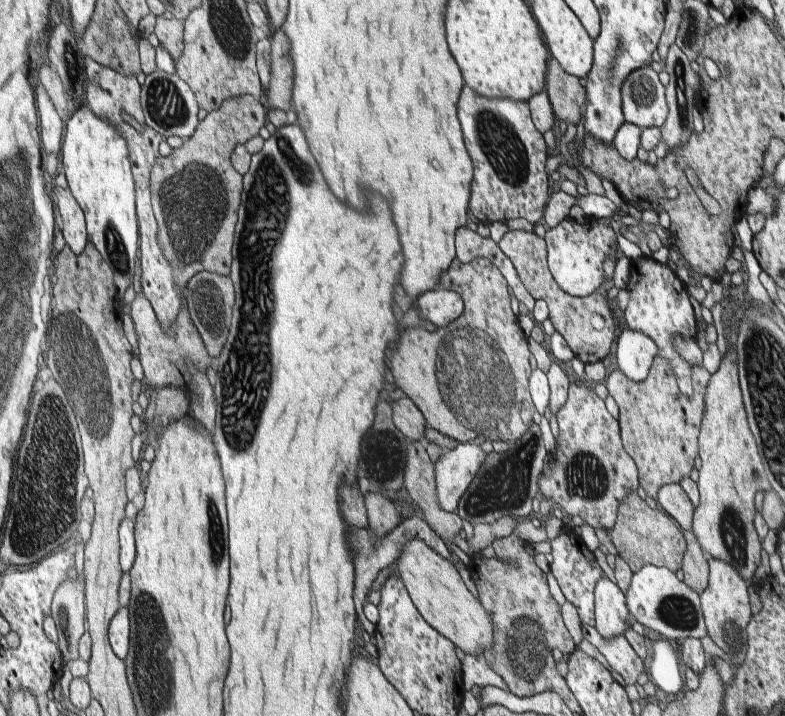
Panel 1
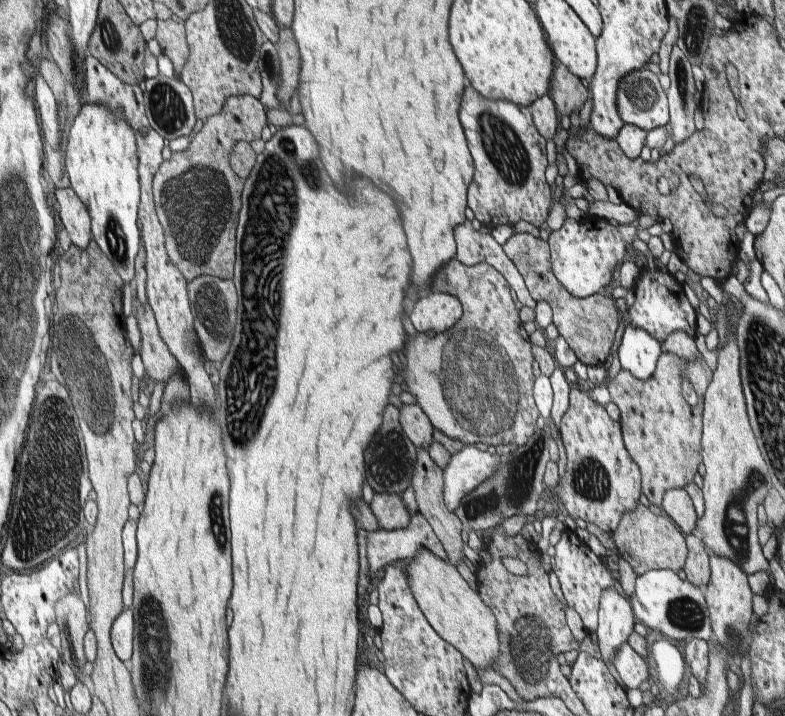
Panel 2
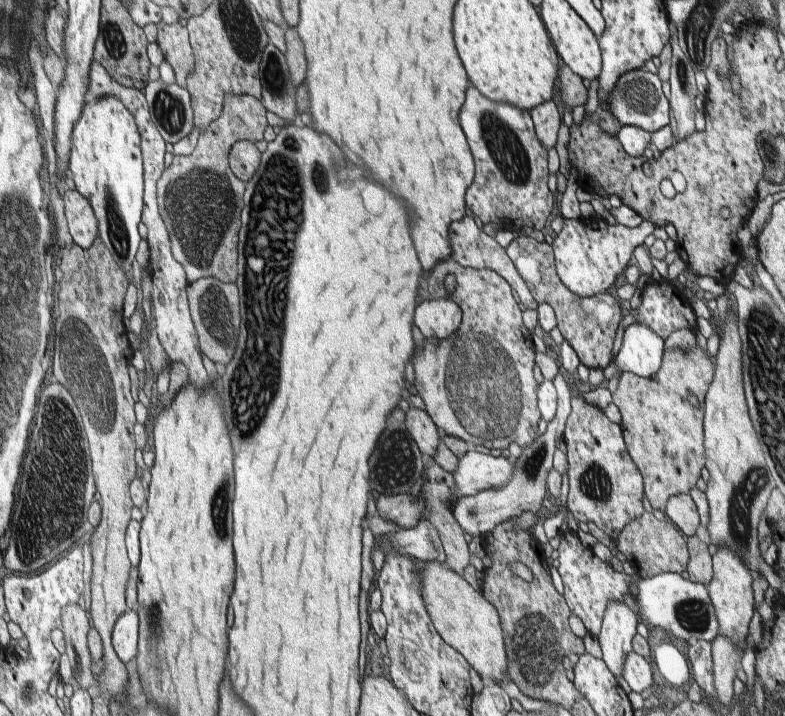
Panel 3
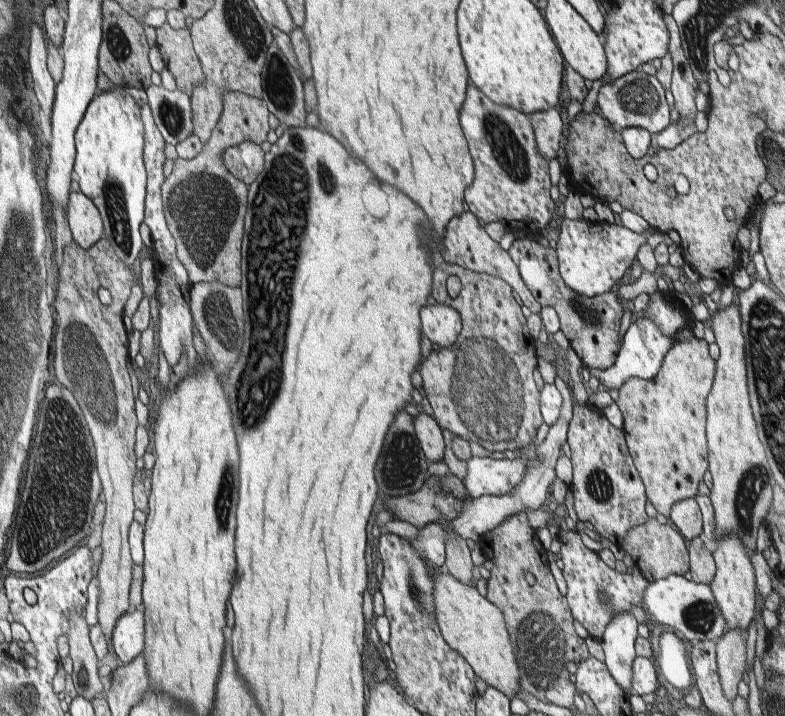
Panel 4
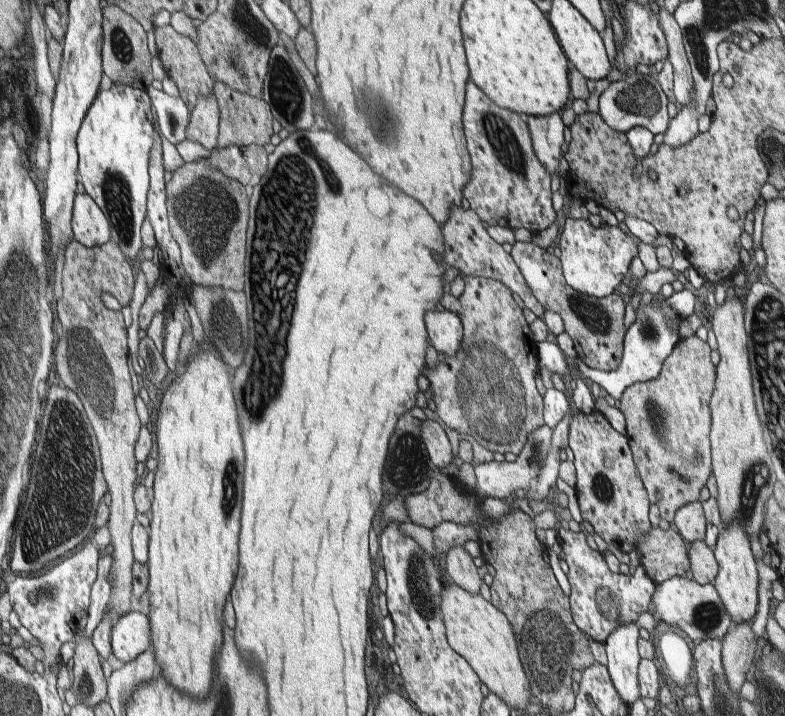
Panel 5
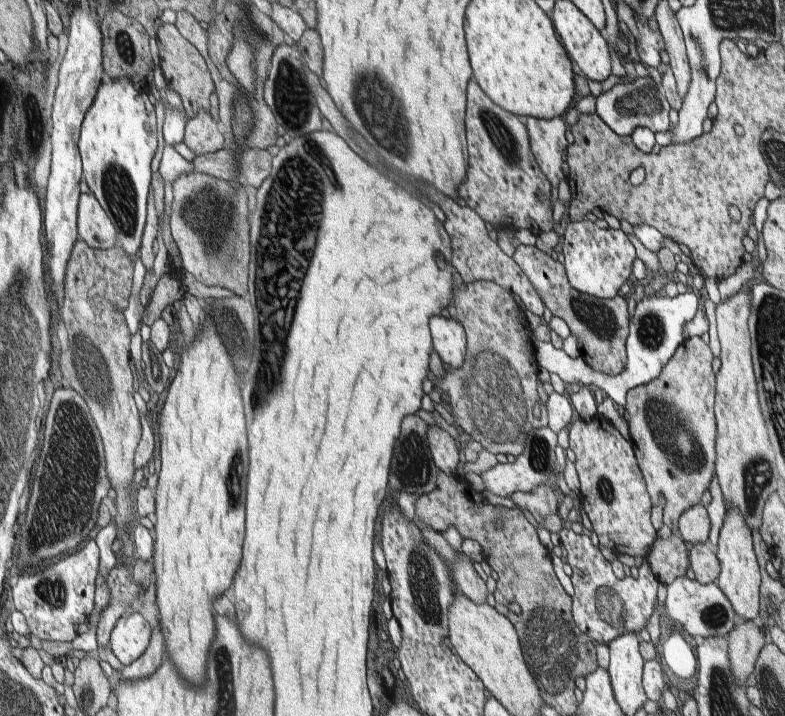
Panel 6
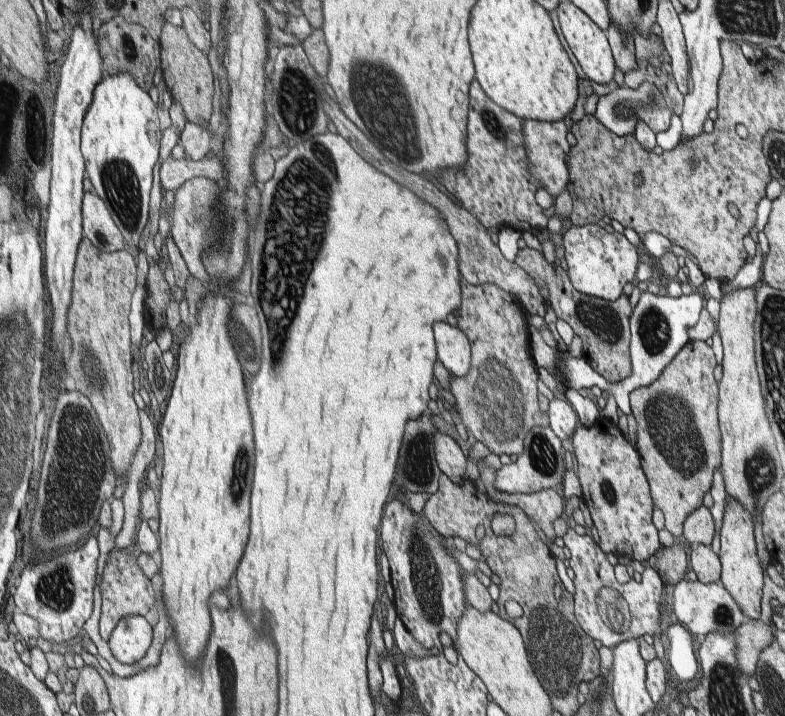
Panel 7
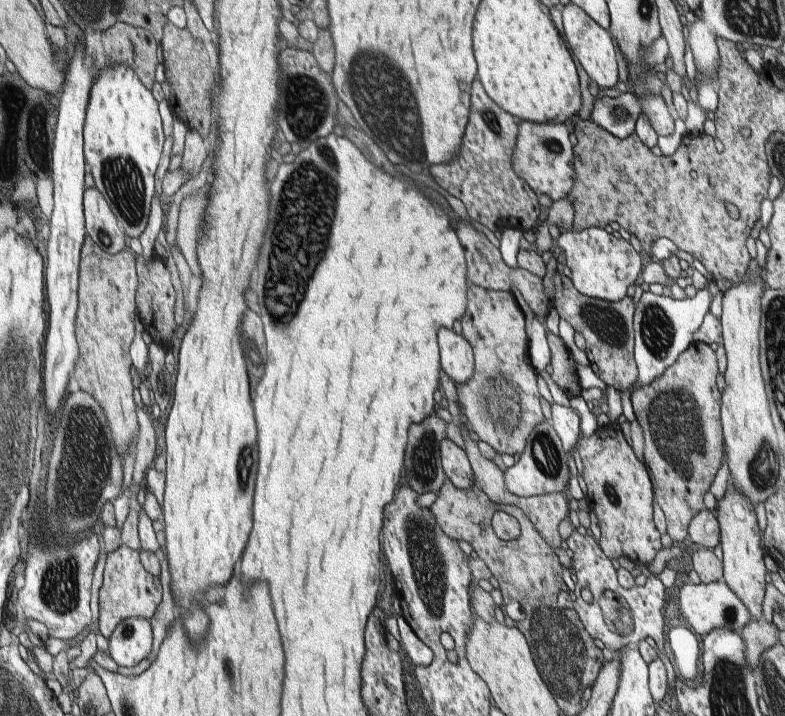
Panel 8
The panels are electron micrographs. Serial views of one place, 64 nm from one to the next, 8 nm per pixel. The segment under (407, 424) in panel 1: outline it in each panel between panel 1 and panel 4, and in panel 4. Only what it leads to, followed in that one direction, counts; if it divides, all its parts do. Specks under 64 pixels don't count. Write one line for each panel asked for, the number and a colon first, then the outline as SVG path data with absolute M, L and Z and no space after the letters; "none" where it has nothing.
2: M401 404L399 424L405 436L415 444L415 448L427 450L427 446L433 442L431 432L435 428L431 426L429 418L423 414L423 410L417 404Z
3: M411 406L405 412L405 428L407 428L409 436L413 438L413 442L417 444L417 448L421 450L421 454L423 456L433 456L441 434L437 432L437 426L427 416L427 412Z
4: M419 410L417 416L413 416L413 430L415 430L415 438L421 444L421 450L423 450L425 458L429 462L439 462L441 456L443 456L445 434L439 432L441 428L433 420L433 416L427 416Z

